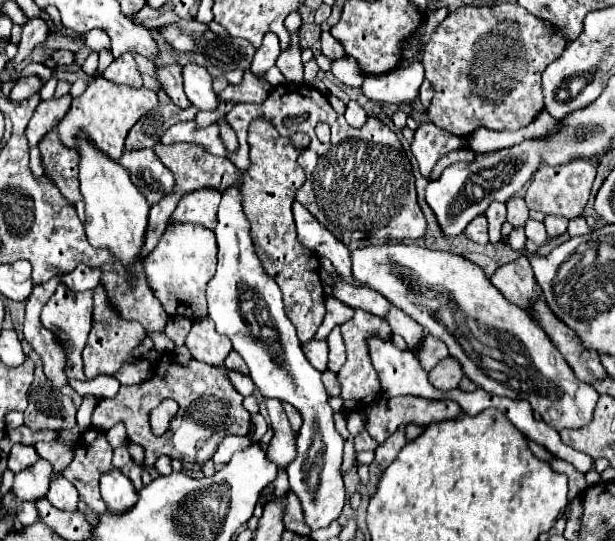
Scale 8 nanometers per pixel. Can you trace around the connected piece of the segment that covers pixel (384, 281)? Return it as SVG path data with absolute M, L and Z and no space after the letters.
M413 244L357 248L351 252L351 262L355 280L381 292L393 306L401 308L429 334L441 338L447 344L449 354L461 364L463 374L485 392L511 400L527 398L531 408L537 410L541 418L557 432L561 432L563 428L581 428L591 422L595 402L599 398L597 390L593 386L587 386L585 382L579 382L575 374L571 374L571 368L567 366L567 362L563 362L559 350L551 346L545 330L535 324L525 310L519 310L519 306L507 302L503 294L499 294L499 290L491 286L489 278L477 264L451 252L433 252L429 248Z

